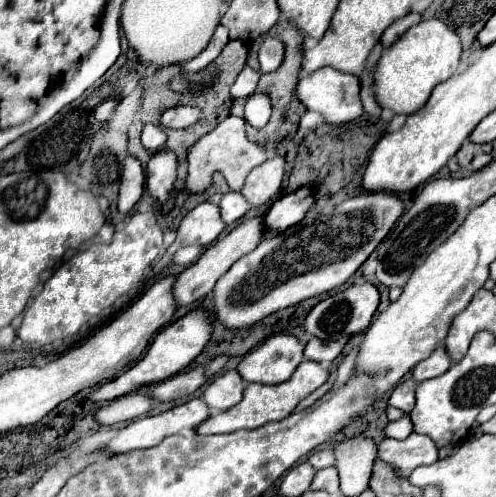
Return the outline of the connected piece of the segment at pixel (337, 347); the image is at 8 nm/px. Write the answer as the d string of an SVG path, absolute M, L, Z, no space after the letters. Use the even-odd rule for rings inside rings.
M310 338L310 342L304 348L304 358L314 360L314 362L332 362L342 352L344 344L346 344L346 338L336 340L336 342L324 342L320 338Z

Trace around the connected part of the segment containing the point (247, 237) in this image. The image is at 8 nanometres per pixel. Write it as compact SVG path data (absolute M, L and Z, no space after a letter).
M260 214L260 216L254 216L254 218L242 220L232 232L228 232L224 238L216 240L214 246L210 246L210 248L198 258L198 262L194 262L194 264L188 266L184 272L180 272L178 282L176 282L176 286L174 286L174 296L176 296L178 306L194 304L194 302L202 300L206 294L210 294L210 292L212 292L212 286L216 284L216 280L218 280L222 274L226 274L228 268L230 268L238 258L242 258L242 256L248 254L252 248L256 248L264 236L266 236L264 214Z

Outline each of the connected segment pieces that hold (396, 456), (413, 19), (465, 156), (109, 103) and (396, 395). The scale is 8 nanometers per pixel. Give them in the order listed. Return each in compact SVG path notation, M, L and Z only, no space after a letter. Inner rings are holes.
M412 432L406 440L384 438L378 444L378 458L386 462L398 478L408 478L414 468L438 460L438 450L428 436Z
M410 12L410 14L406 14L406 16L394 20L394 22L384 30L384 34L382 34L382 44L384 44L384 48L388 48L400 34L404 34L408 28L416 26L418 22L420 22L420 14L416 14L416 12Z
M466 140L466 142L460 146L460 150L458 150L456 158L458 158L460 166L462 166L462 168L466 168L466 166L472 162L474 154L476 154L476 144L472 144L470 140Z
M112 98L112 100L106 100L106 102L102 102L96 110L94 110L94 114L96 114L96 120L100 120L100 122L106 122L110 116L112 116L112 112L114 112L114 106L116 106L116 98Z
M404 380L400 382L392 394L390 394L390 400L388 404L394 406L394 408L400 408L402 412L412 412L414 408L414 390L416 390L416 382L414 380Z

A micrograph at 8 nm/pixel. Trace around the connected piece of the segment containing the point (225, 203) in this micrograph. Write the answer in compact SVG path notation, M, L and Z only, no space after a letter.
M228 192L220 200L220 214L226 224L238 222L248 210L250 210L250 206L248 206L248 202L244 202L244 196L240 192Z

